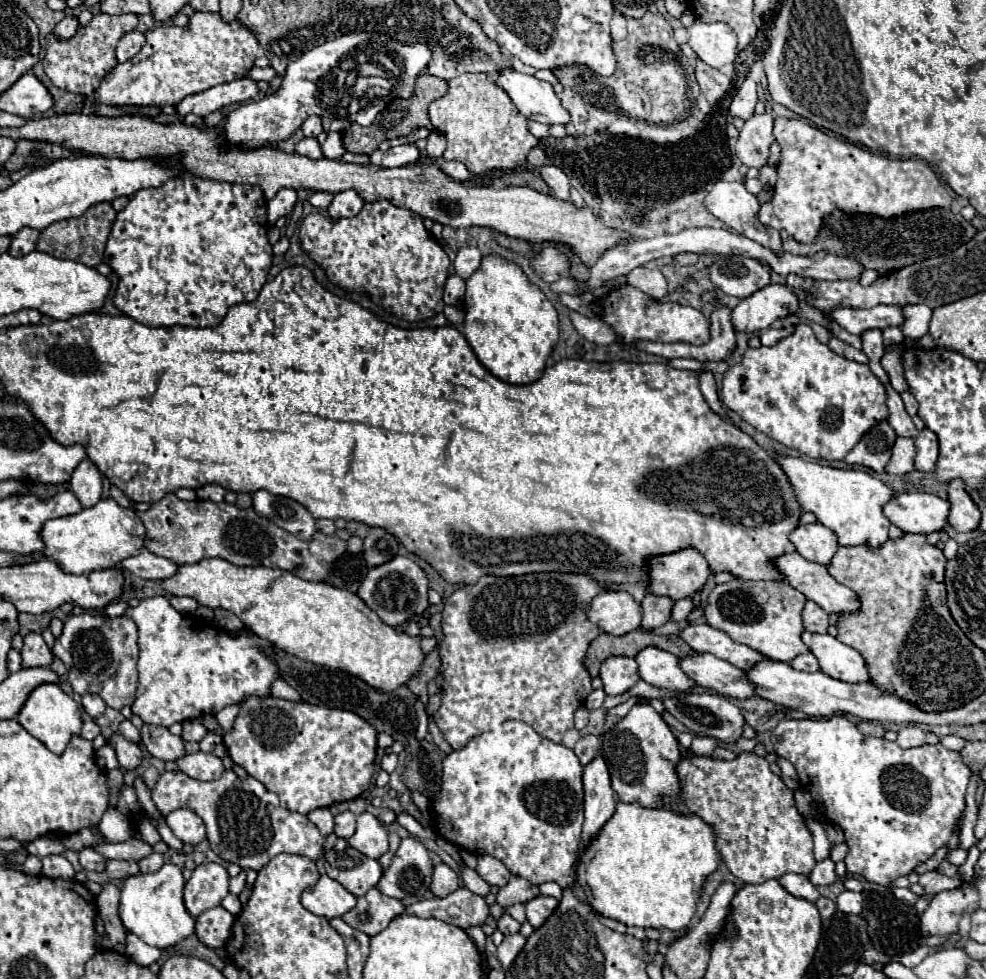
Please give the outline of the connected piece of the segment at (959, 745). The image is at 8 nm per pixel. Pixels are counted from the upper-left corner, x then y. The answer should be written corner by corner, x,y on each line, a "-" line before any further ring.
944,736
944,738
940,740
940,744
942,744
942,746
946,746
948,750
960,752
960,750
966,746
966,740
964,740
964,738
960,738
960,736

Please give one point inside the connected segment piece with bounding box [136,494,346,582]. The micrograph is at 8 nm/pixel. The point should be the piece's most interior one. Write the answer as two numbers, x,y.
185,532

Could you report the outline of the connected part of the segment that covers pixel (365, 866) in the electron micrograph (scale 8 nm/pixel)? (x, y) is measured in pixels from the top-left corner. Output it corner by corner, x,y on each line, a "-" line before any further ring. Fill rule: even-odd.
348,846
344,852
326,852
326,874
332,880
340,882
350,894
364,896
370,888
378,884
382,868
378,860
372,860

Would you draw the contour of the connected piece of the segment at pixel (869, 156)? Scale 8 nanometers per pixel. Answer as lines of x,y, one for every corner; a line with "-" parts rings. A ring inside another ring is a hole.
774,118
774,138
782,148
776,166
778,182
772,200
764,202
756,216
764,226
786,230
802,244
814,244
824,226
824,216
836,208
848,214
892,218
924,208
950,208
952,204
950,192
924,160
886,158
828,136
804,120

